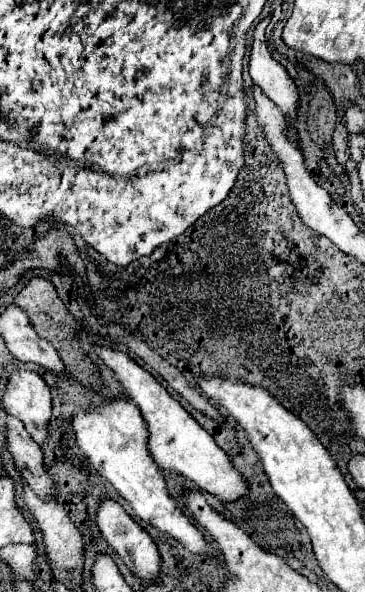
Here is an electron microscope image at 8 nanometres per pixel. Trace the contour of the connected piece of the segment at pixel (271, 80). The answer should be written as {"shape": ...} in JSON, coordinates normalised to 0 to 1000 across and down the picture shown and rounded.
{"shape":[[[726,27],[699,44],[693,71],[688,71],[682,125],[688,125],[693,139],[710,142],[710,149],[726,155],[726,162],[737,162],[792,203],[808,196],[814,149],[808,149],[803,135],[792,132],[786,118],[742,98],[742,91],[726,78],[726,47],[737,37],[742,37],[742,27]]]}

